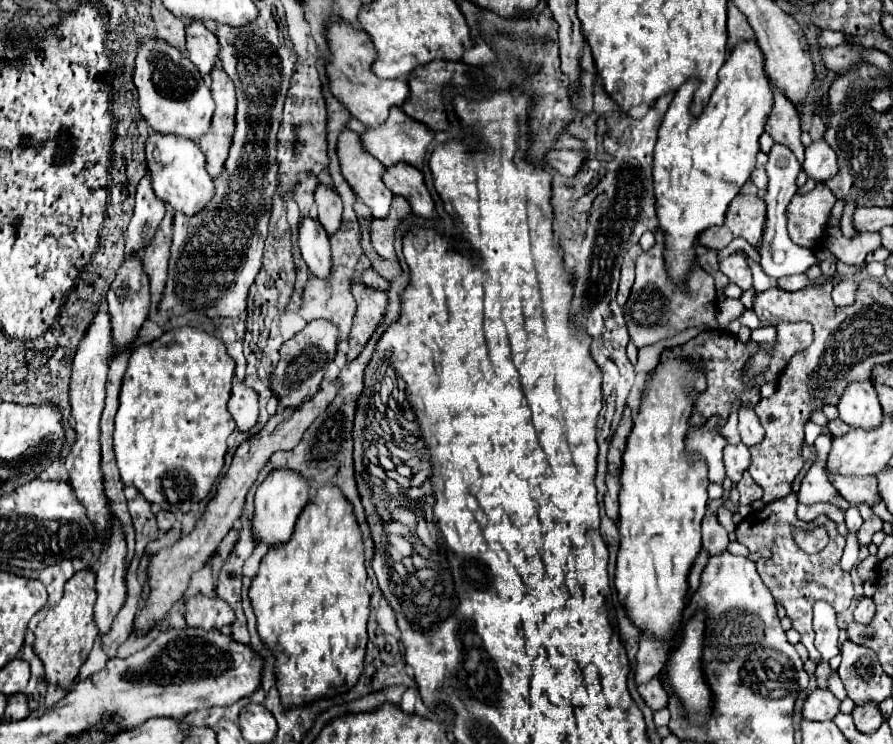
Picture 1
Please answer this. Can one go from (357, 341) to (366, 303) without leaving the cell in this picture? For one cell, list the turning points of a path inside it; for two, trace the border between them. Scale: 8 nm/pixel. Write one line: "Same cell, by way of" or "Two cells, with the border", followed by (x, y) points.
Same cell, by way of (362, 322)

